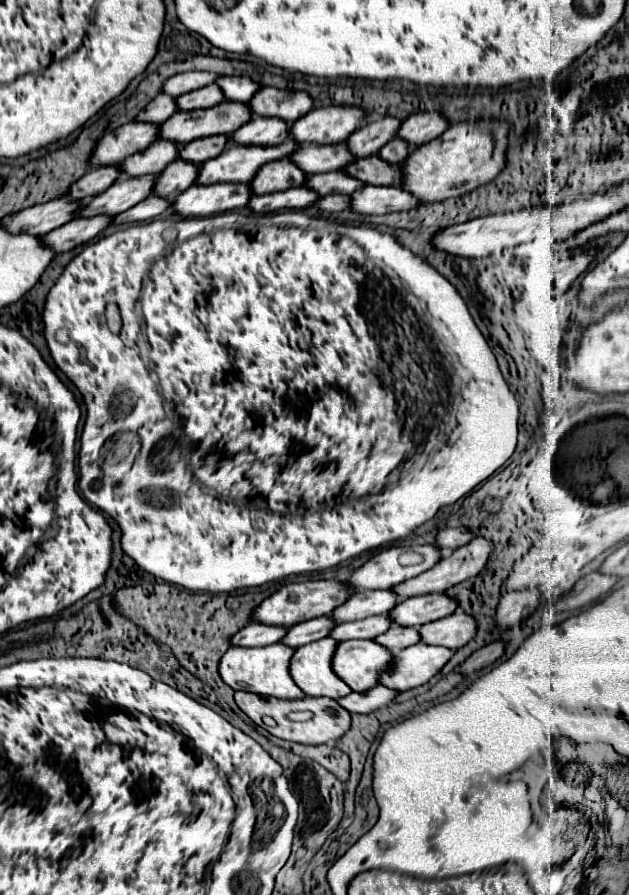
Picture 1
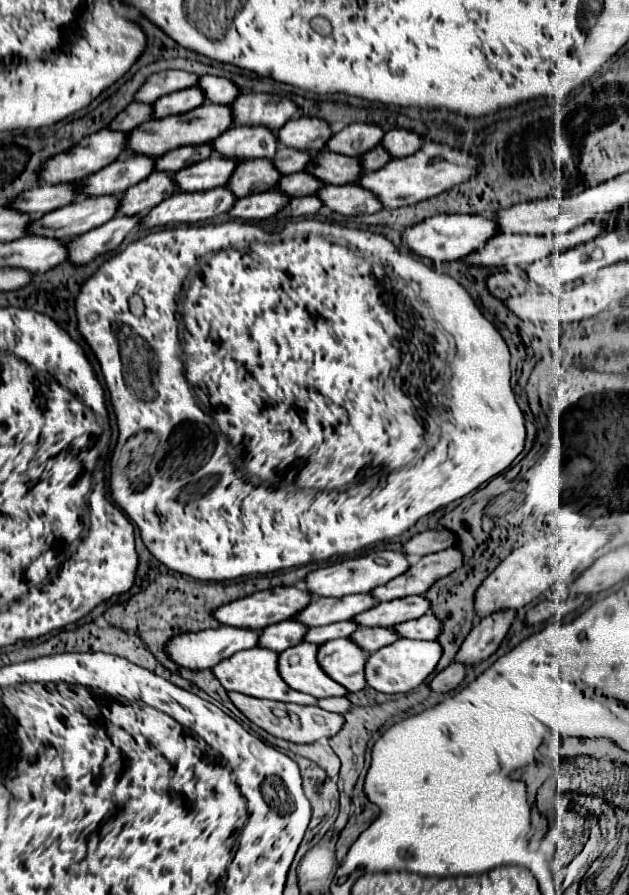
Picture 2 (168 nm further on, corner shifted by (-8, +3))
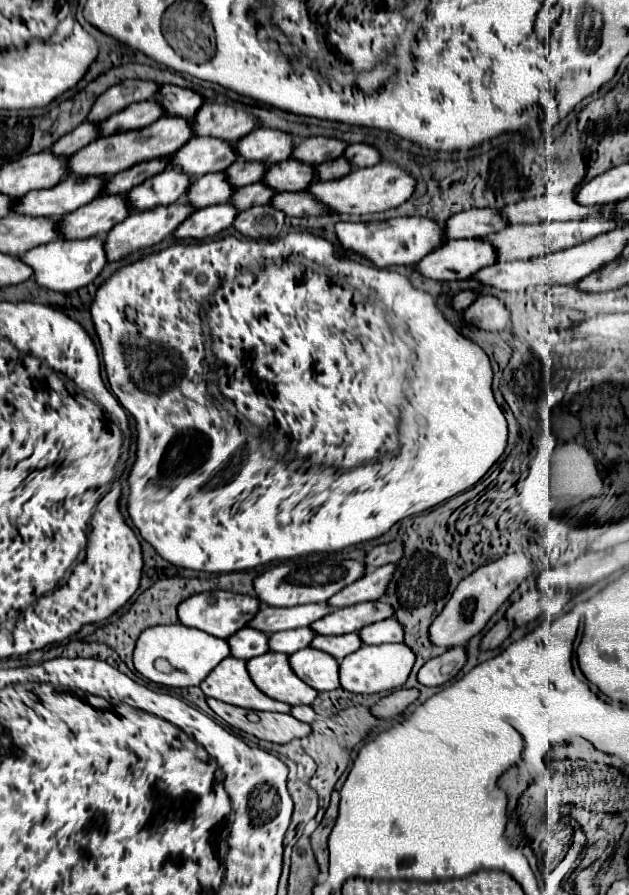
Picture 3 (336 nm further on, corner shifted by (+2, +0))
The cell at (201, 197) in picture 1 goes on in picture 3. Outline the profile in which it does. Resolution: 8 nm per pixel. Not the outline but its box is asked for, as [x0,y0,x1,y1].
[104,202,194,262]

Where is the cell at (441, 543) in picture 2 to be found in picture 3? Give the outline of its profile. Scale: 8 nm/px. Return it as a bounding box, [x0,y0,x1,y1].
[364,540,402,570]

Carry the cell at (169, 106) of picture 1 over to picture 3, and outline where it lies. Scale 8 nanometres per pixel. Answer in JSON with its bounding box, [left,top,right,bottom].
[48,124,96,156]

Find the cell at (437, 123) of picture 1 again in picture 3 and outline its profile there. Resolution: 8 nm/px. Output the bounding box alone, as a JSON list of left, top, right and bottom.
[344,144,380,168]

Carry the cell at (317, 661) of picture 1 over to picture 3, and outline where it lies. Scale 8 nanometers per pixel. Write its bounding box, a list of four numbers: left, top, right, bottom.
[246,652,318,706]

